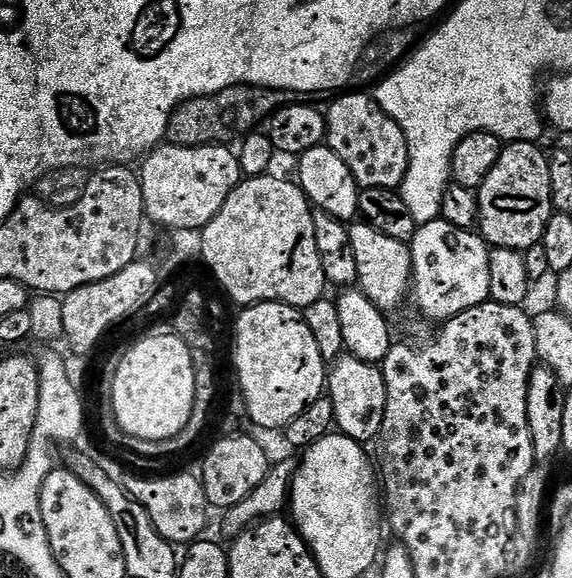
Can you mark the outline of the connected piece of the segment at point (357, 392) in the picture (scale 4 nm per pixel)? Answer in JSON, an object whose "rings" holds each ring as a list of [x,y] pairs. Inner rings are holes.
{"rings":[[[348,355],[338,357],[327,373],[327,396],[335,407],[335,425],[340,432],[362,443],[380,434],[387,407],[387,387],[380,365],[363,363],[363,359]]]}

